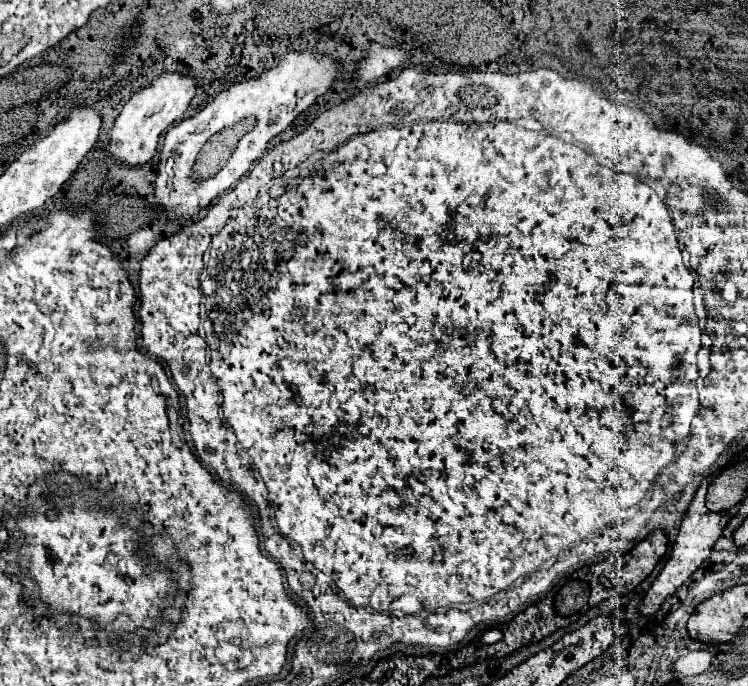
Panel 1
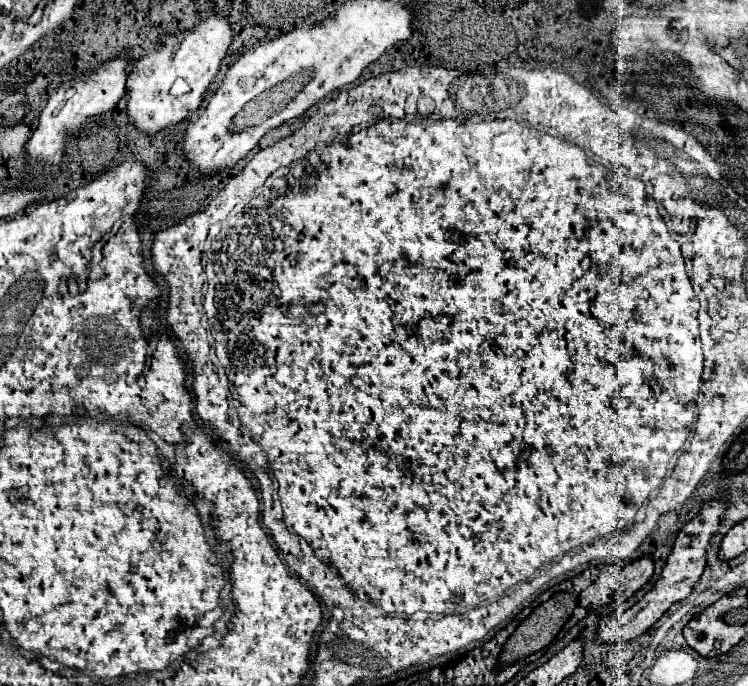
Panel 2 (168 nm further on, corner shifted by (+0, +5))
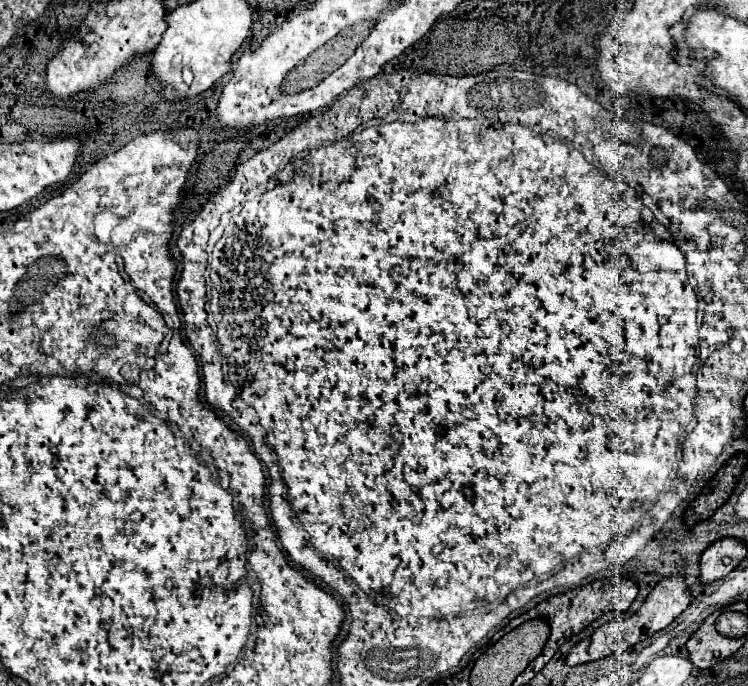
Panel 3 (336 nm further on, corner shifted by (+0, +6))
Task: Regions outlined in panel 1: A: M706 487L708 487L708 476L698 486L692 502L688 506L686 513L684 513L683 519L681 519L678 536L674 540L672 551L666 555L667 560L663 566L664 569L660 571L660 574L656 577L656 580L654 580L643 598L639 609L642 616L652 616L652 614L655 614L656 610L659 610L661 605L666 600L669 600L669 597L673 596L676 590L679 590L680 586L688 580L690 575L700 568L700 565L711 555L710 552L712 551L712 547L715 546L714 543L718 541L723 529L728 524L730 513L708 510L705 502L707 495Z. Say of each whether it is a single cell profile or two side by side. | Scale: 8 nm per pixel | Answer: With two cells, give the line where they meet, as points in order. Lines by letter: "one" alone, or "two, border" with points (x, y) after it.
A: one

